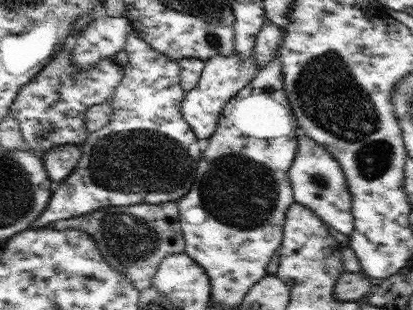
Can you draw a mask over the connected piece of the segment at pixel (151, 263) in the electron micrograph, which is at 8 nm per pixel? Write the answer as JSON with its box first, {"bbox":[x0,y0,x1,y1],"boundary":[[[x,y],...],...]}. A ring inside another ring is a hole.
{"bbox":[53,202,186,292],"boundary":[[[177,202],[108,206],[91,214],[56,220],[53,227],[59,231],[75,229],[92,235],[107,263],[119,273],[131,277],[135,290],[139,292],[152,287],[159,264],[167,255],[183,253],[186,246]]]}

